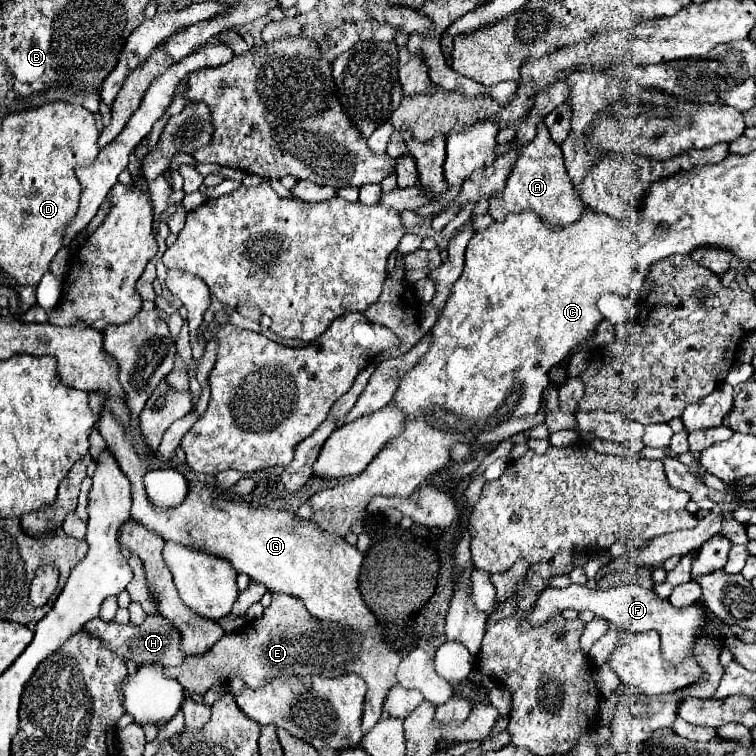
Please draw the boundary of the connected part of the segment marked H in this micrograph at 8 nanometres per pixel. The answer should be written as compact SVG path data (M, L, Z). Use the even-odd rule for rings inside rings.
M148 615L142 625L132 625L132 623L118 625L116 621L106 623L102 619L92 619L90 623L84 625L84 631L102 639L102 643L108 649L112 649L114 653L118 653L124 661L134 661L136 665L164 665L164 667L170 667L170 665L182 665L184 659L186 659L184 651L180 649L180 641L182 641L180 631L170 621L162 619L160 615Z

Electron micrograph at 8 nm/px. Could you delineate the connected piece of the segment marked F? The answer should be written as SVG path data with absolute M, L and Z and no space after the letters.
M568 585L566 589L558 589L558 587L548 587L544 589L534 607L530 609L530 613L526 615L528 623L534 625L542 625L548 619L552 619L554 615L562 613L564 609L576 609L576 611L592 611L596 617L622 627L630 633L642 633L642 631L658 631L658 635L662 637L662 651L664 657L670 663L680 663L680 659L684 659L684 655L688 655L688 651L692 651L694 641L696 641L696 631L700 631L700 623L704 623L704 613L700 607L692 605L692 607L684 607L684 609L676 609L668 603L668 599L660 599L652 589L644 589L640 585L620 585L608 591L598 591L598 589L590 589L586 585Z

